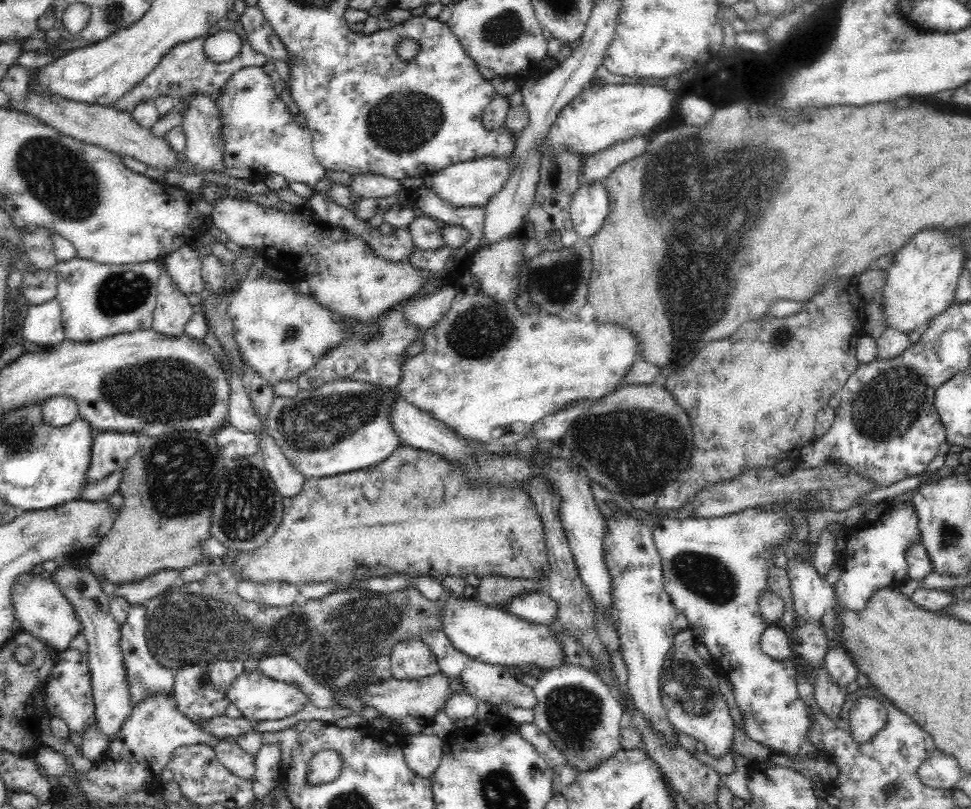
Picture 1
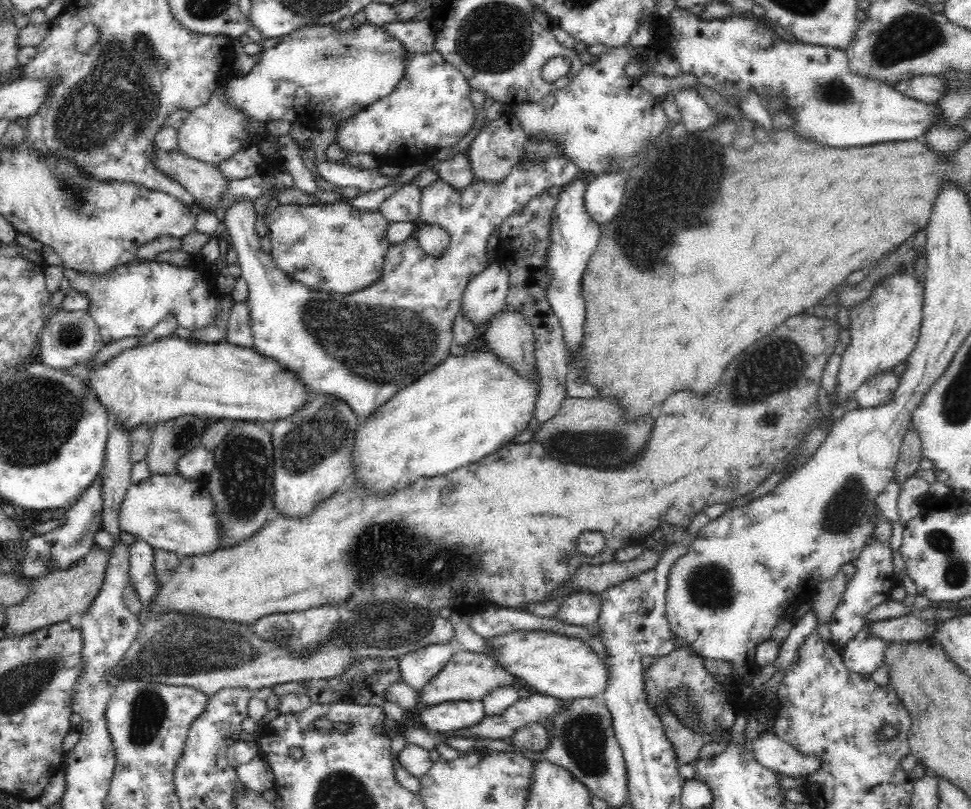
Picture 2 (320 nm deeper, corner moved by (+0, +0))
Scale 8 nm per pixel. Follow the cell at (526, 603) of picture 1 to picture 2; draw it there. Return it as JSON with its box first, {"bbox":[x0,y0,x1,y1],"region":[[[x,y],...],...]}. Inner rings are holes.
{"bbox":[556,592,602,628],"region":[[[592,592],[574,593],[560,608],[556,619],[567,625],[591,628],[602,612],[602,594]]]}

